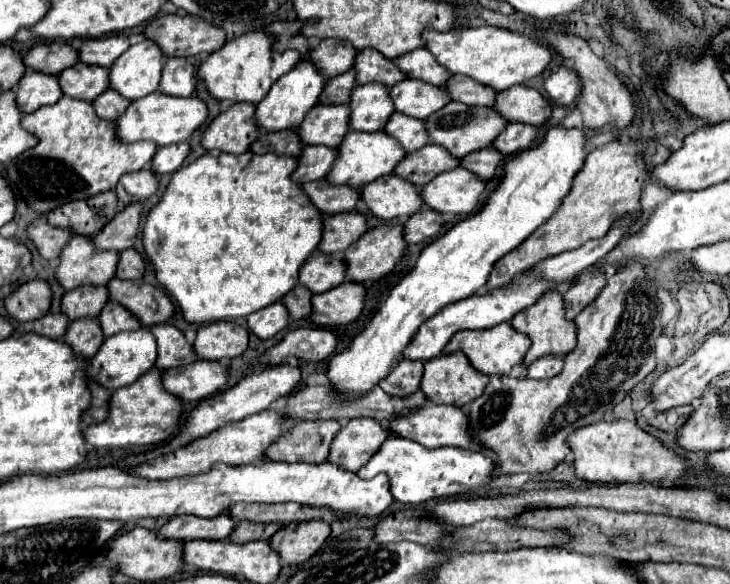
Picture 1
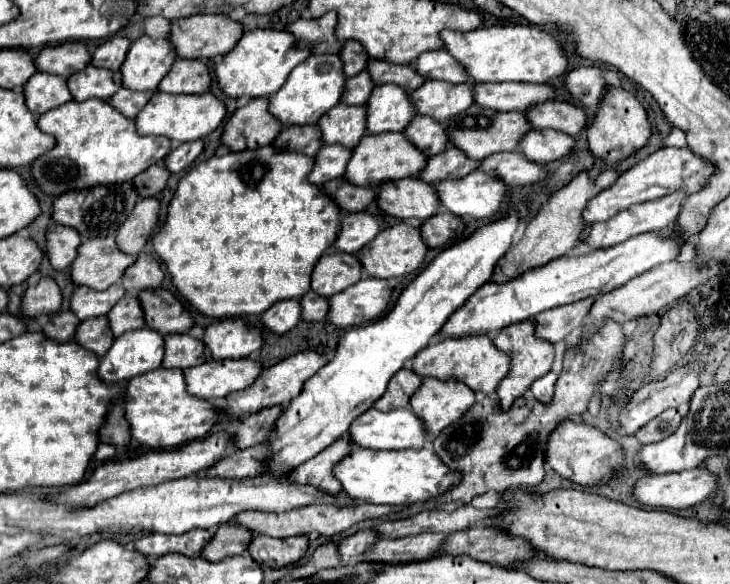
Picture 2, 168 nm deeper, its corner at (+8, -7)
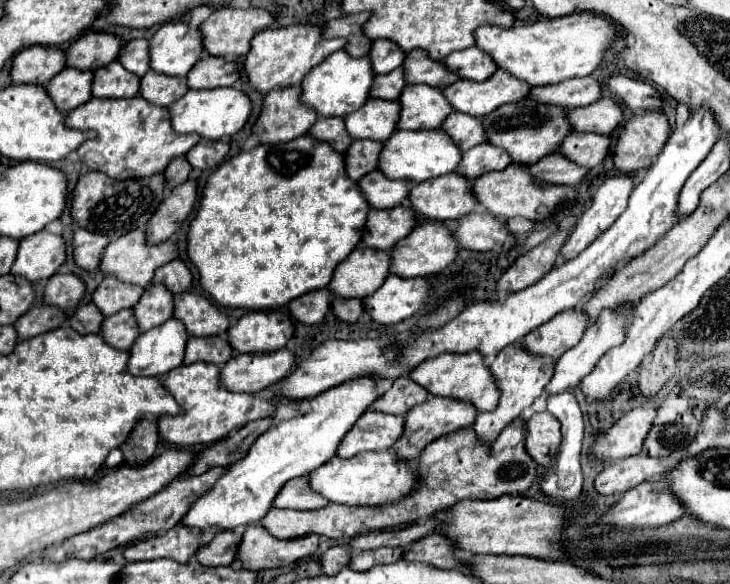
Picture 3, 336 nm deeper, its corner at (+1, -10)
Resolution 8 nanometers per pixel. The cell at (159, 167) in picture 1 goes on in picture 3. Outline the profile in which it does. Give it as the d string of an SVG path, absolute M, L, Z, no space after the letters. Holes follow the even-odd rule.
M199 140L199 144L195 144L185 158L193 168L209 170L217 168L227 152L229 152L227 140Z

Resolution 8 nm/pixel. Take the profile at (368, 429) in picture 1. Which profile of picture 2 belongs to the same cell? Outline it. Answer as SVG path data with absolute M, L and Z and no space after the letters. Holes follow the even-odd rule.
M348 435L340 437L336 443L332 443L332 447L328 447L328 451L322 451L320 455L308 459L308 463L302 463L300 467L296 467L296 471L288 475L288 481L300 483L300 485L312 485L328 495L336 495L342 487L340 487L340 481L332 477L332 469L350 449L352 445Z

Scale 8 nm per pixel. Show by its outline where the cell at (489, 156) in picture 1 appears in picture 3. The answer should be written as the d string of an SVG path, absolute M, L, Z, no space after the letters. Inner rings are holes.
M549 154L547 158L541 158L535 164L527 164L527 172L535 180L543 180L555 186L575 186L587 176L587 168L569 162L561 154Z

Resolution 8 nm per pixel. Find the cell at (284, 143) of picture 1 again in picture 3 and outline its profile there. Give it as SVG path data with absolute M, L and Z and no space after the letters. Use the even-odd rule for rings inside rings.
M317 118L317 122L309 128L307 136L319 142L327 142L337 152L345 152L351 144L351 136L345 132L343 118Z

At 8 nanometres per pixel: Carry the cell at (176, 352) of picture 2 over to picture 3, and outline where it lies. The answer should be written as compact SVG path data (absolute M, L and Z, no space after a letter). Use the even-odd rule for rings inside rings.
M207 336L207 338L189 338L185 346L185 360L183 364L193 362L207 362L215 366L223 366L233 356L233 348L221 336Z

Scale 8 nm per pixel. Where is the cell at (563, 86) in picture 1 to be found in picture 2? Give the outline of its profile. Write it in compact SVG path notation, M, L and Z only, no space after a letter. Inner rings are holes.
M578 67L566 75L566 89L576 103L594 111L604 97L604 91L608 91L608 83L602 77L600 67Z

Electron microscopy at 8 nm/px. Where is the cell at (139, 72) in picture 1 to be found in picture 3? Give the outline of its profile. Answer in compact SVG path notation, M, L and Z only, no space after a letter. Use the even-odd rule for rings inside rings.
M167 22L149 40L149 66L157 74L187 76L203 52L201 34L185 22Z

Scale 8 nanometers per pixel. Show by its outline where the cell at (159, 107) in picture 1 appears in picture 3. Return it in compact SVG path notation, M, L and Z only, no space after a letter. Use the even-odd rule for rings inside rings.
M213 88L201 92L187 90L187 94L173 102L167 110L171 114L171 126L177 134L199 134L205 140L219 140L223 136L233 136L245 126L251 114L251 102L237 88Z

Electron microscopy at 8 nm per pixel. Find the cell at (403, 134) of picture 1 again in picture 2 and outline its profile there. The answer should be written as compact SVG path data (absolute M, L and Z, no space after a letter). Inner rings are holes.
M418 115L404 133L424 155L430 157L438 155L448 145L448 131L444 131L444 125L440 121L428 115Z

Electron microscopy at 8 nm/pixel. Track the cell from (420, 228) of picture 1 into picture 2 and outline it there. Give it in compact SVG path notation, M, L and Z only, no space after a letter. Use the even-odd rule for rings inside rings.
M440 211L426 219L422 225L422 237L428 247L442 247L450 241L454 241L464 229L464 221L458 215L452 215L448 211Z

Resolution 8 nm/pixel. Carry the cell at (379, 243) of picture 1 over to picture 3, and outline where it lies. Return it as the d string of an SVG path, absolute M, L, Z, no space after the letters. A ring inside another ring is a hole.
M423 222L415 226L405 238L401 238L389 252L391 252L391 266L389 272L401 278L419 278L429 276L445 270L457 254L459 246L453 242L451 232L441 222Z

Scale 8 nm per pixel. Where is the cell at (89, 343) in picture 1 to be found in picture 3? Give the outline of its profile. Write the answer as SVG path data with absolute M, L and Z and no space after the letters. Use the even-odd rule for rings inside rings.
M121 310L115 316L109 316L101 324L101 336L103 340L117 348L117 350L129 350L133 340L139 336L139 330L135 330L135 316L131 310Z

